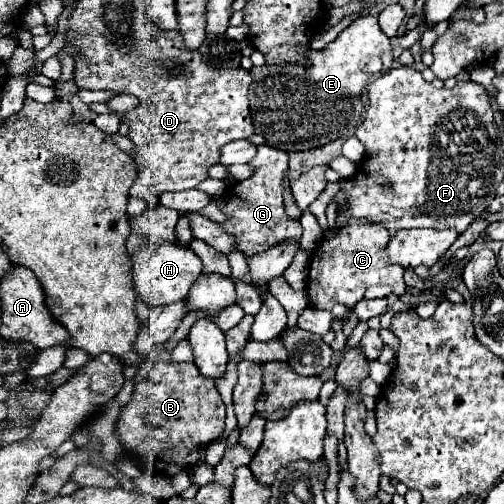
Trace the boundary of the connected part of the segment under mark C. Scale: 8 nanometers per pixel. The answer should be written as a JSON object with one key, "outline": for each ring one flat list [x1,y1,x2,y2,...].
{"outline":[[349,217,349,221,333,231,327,231,321,245,313,253,311,269,309,269,309,283,307,283,307,301,309,307,317,309,333,309,333,305,341,303,353,307,357,301,363,299,363,293,371,285,395,285,395,295,401,297,405,293,401,265,389,263,385,253,385,245,389,243,387,227,375,225,367,219]]}

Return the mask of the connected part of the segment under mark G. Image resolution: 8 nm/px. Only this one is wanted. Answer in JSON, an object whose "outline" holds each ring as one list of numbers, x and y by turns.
{"outline":[[261,145,251,163,255,165,253,177,233,185,227,191,227,215,231,219,223,225,223,229,237,239,239,251,243,251,247,255,255,255,259,251,265,251,285,239,299,239,301,237,299,221,291,221,283,209,287,151,273,149,269,145]]}

